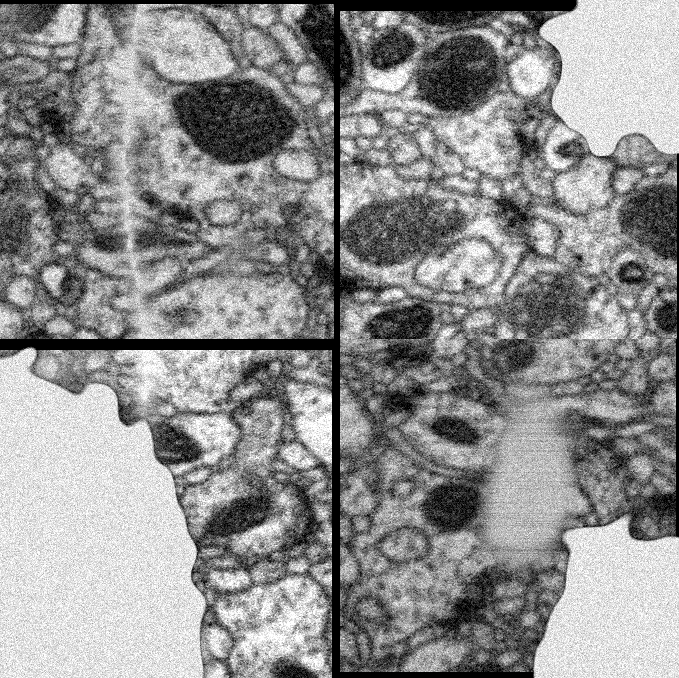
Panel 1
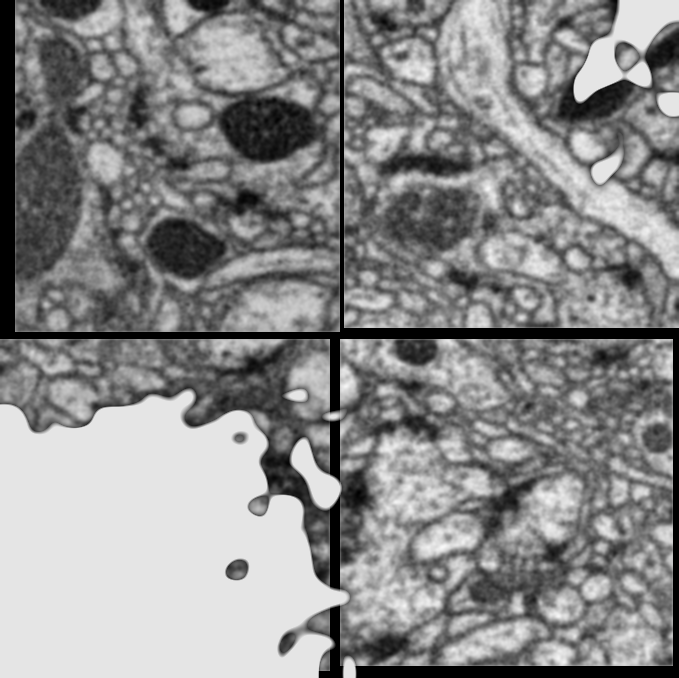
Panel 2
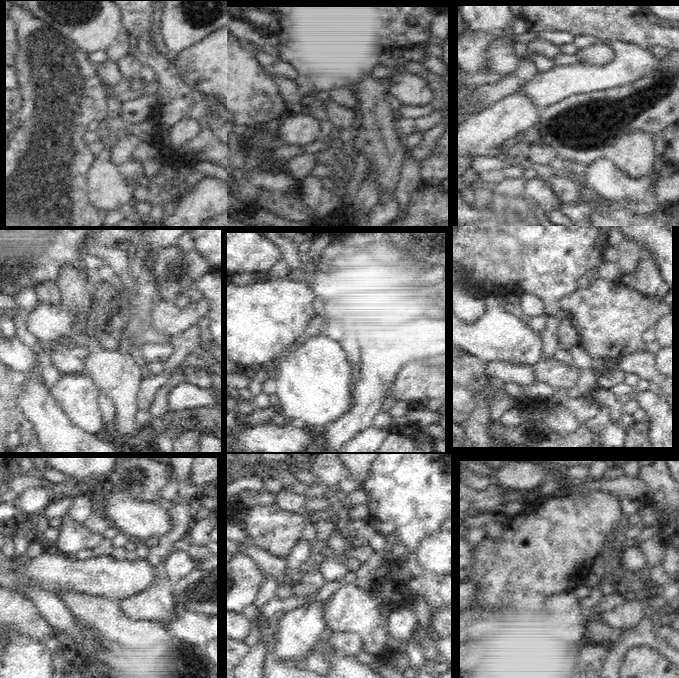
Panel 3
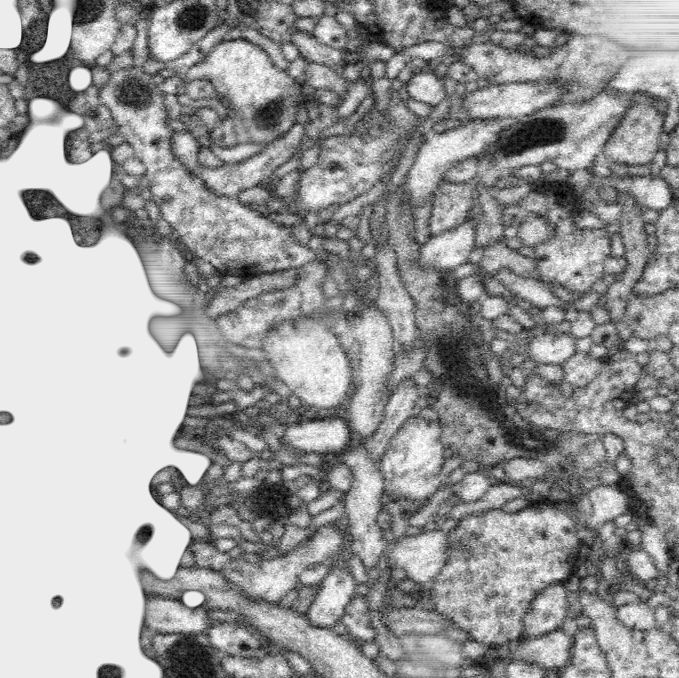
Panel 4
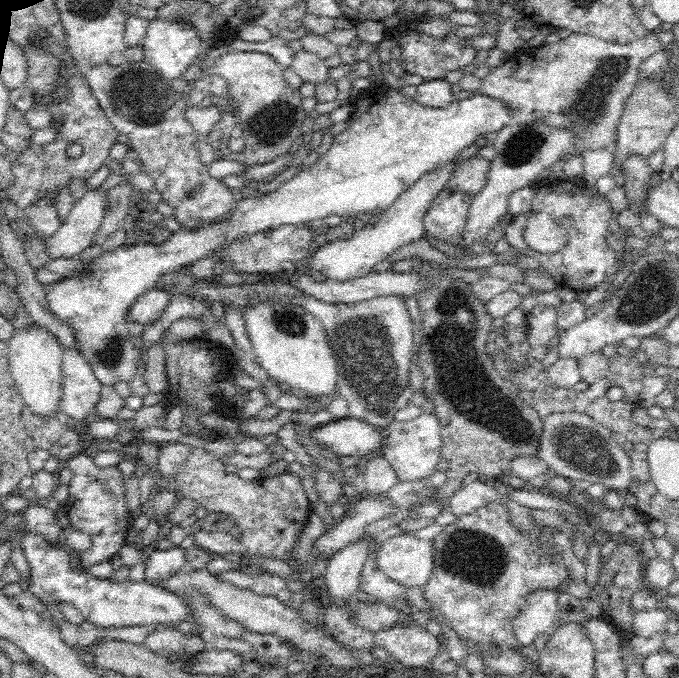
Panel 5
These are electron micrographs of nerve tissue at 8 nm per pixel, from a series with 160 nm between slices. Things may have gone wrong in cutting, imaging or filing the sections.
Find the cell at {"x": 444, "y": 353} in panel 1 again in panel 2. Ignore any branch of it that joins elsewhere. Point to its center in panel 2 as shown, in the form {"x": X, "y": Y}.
{"x": 478, "y": 316}

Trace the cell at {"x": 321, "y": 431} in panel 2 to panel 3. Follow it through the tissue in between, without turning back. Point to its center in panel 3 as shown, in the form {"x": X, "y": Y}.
{"x": 498, "y": 336}

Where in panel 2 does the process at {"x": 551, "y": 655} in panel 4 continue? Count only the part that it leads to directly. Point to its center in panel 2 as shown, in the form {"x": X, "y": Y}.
{"x": 503, "y": 639}

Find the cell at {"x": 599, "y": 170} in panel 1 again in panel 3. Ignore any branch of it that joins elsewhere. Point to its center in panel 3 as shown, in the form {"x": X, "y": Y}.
{"x": 634, "y": 154}

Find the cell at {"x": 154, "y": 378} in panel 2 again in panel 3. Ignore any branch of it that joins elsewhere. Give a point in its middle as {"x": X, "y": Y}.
{"x": 186, "y": 396}

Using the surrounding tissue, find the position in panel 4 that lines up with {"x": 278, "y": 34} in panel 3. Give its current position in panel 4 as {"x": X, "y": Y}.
{"x": 283, "y": 28}

